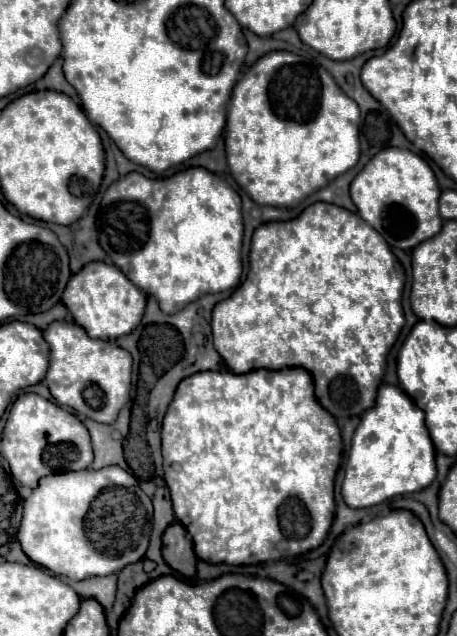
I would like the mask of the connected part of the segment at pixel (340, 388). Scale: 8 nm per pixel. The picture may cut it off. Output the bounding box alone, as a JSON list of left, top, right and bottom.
[211,202,405,418]

